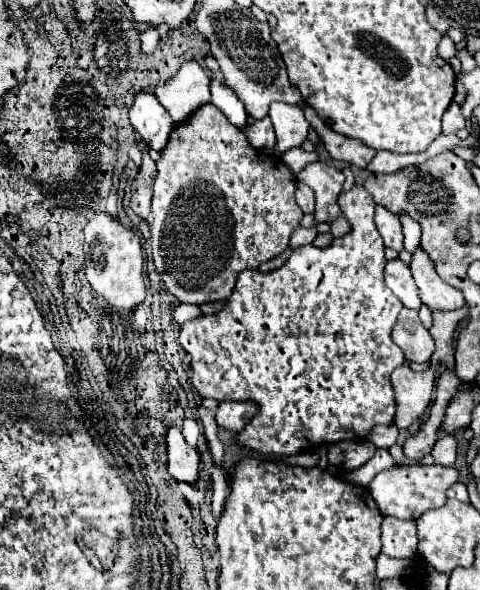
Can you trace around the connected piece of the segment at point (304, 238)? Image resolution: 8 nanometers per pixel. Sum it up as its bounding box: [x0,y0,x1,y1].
[290,226,318,248]

